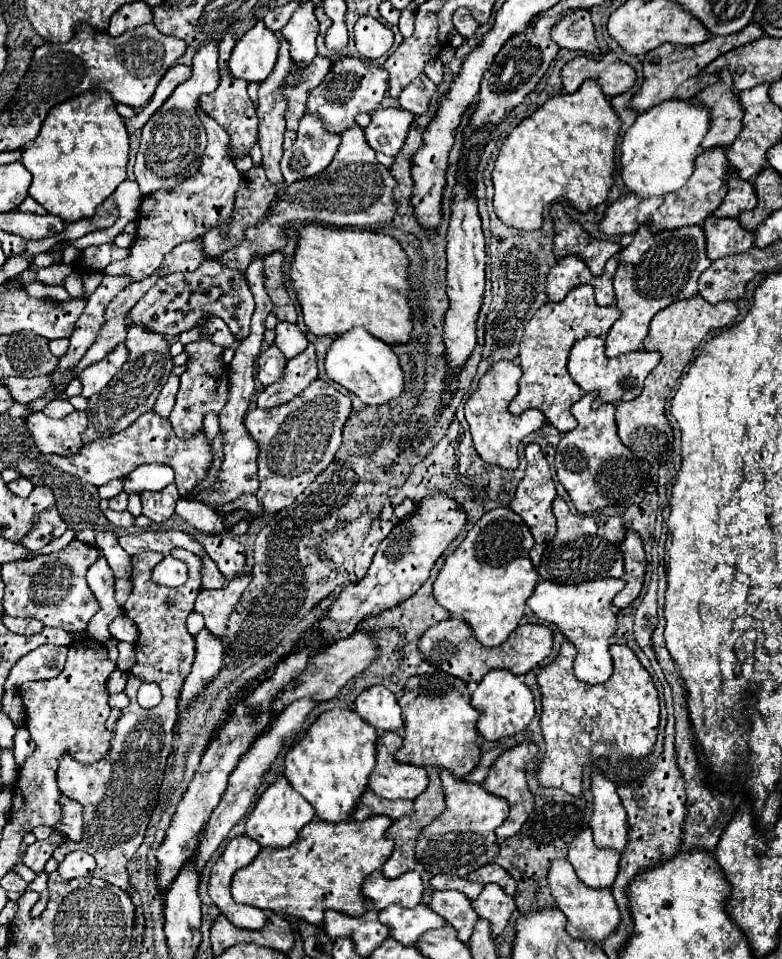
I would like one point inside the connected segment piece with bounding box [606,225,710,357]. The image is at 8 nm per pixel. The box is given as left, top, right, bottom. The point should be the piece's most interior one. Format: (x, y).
(658, 268)

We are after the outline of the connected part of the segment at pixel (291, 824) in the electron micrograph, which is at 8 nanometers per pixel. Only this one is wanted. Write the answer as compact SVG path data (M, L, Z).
M286 777L276 779L258 799L254 811L248 815L246 821L246 835L254 841L260 843L260 847L270 847L270 849L282 849L288 847L296 841L300 829L308 825L314 819L314 807L298 793L292 789Z

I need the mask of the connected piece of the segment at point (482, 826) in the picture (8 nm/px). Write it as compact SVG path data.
M444 769L440 771L440 779L446 795L446 811L422 829L416 845L416 859L432 875L450 873L466 877L468 873L476 871L478 867L484 867L498 855L500 847L494 829L504 823L510 809L506 799L484 791L484 787L478 783L456 779L450 771Z

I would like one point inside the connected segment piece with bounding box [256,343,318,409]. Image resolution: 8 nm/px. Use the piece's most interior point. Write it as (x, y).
(302, 370)

